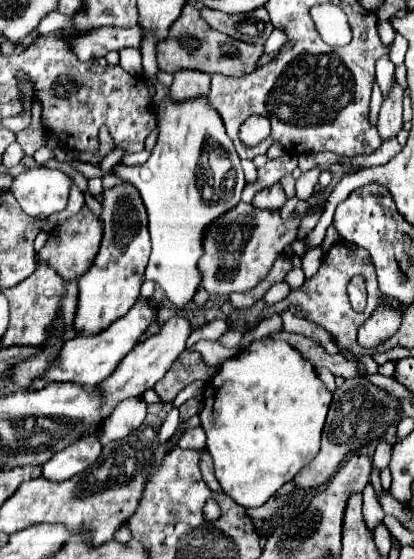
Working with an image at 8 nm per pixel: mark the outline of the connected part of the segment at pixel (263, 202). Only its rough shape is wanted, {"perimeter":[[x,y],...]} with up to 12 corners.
{"perimeter":[[281,185],[255,195],[253,207],[281,209],[285,197]]}

